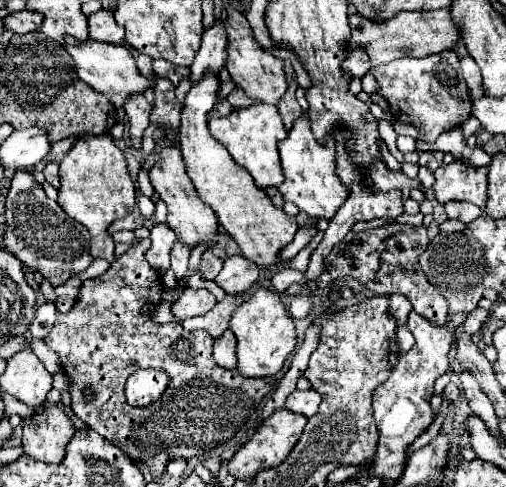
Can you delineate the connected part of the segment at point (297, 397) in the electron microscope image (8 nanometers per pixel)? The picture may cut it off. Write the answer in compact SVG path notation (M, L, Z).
M294 390L290 396L288 396L288 400L286 400L286 408L288 410L292 410L292 412L298 412L298 414L302 414L302 416L306 416L306 418L310 418L310 416L314 416L316 412L318 412L318 406L320 406L320 394L318 392L314 392L314 390Z

